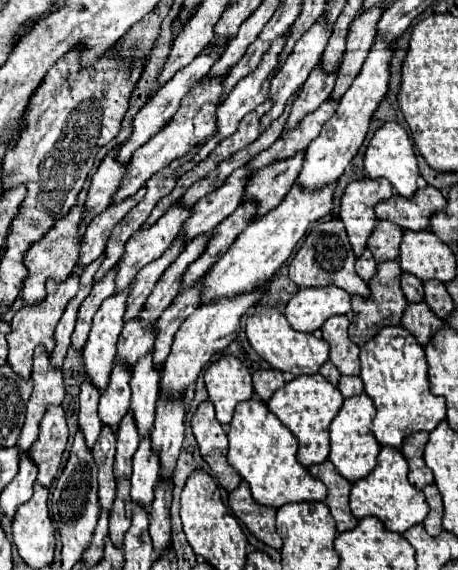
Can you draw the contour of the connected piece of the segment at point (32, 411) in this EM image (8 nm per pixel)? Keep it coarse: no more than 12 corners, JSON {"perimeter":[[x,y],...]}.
{"perimeter":[[35,349],[35,381],[19,451],[37,441],[39,423],[49,405],[65,397],[63,371],[53,367],[49,351]]}

